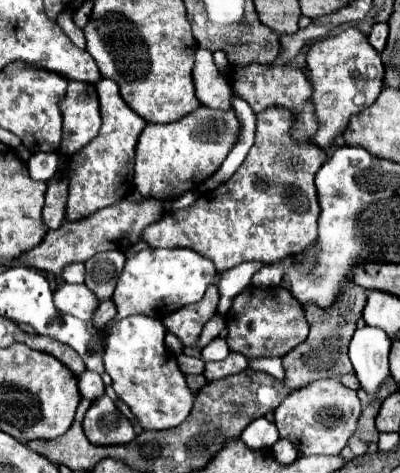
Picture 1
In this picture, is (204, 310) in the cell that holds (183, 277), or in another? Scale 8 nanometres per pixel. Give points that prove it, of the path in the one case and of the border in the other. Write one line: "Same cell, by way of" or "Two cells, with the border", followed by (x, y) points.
Two cells, with the border (163, 321), (170, 314), (181, 310), (184, 306), (195, 304), (202, 300), (208, 286), (217, 283)

